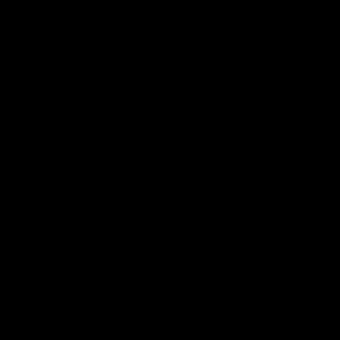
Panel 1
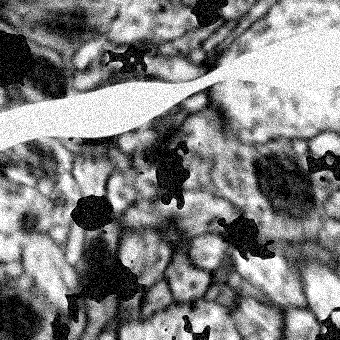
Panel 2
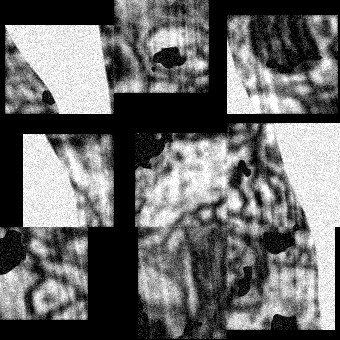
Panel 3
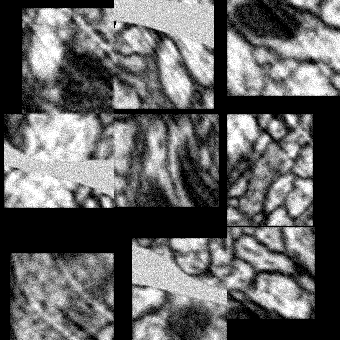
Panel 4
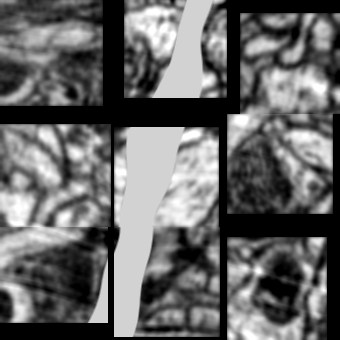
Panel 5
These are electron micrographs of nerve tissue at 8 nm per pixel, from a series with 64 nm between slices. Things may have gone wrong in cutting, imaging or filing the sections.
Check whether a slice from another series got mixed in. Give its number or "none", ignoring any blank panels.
none

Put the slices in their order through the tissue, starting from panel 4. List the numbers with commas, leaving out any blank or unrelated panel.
4, 2, 3, 5

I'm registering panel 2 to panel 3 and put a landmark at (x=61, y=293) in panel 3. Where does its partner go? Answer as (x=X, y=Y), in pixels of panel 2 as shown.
(x=128, y=185)

